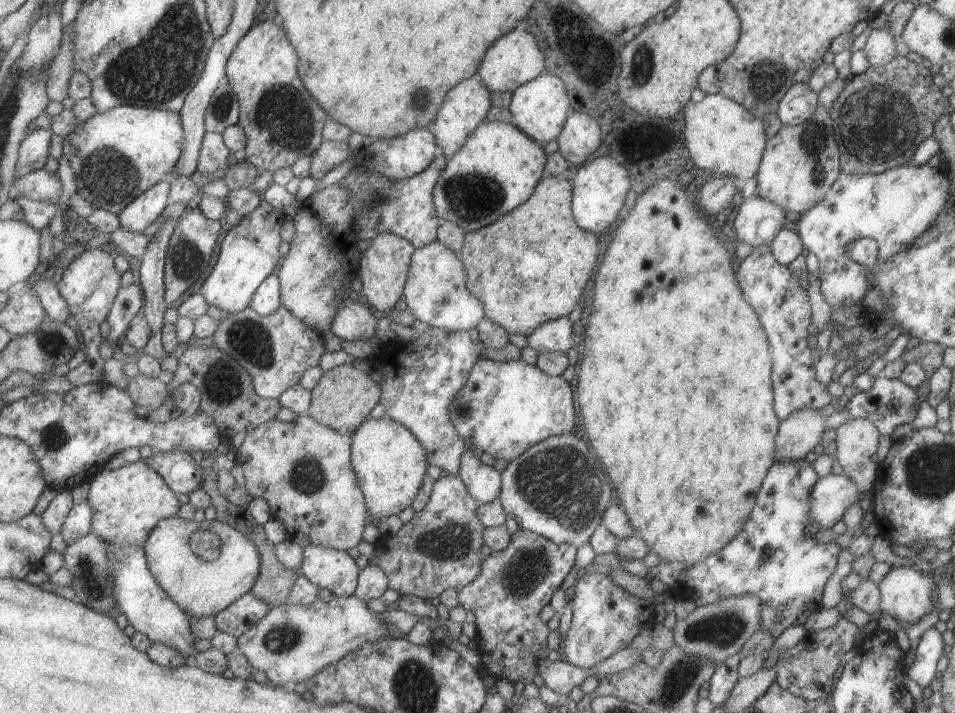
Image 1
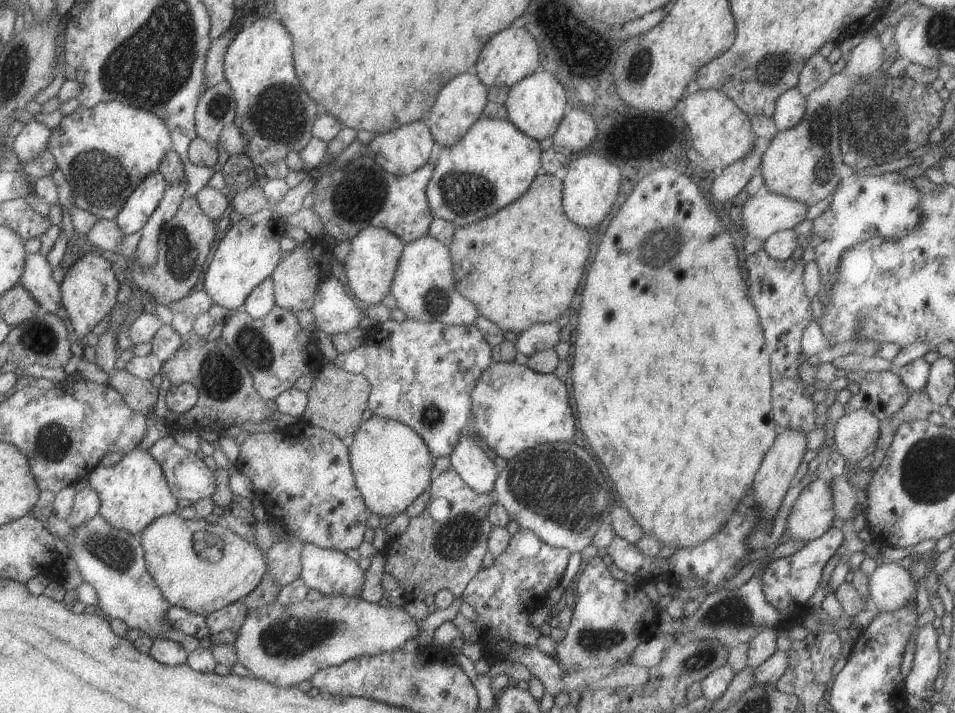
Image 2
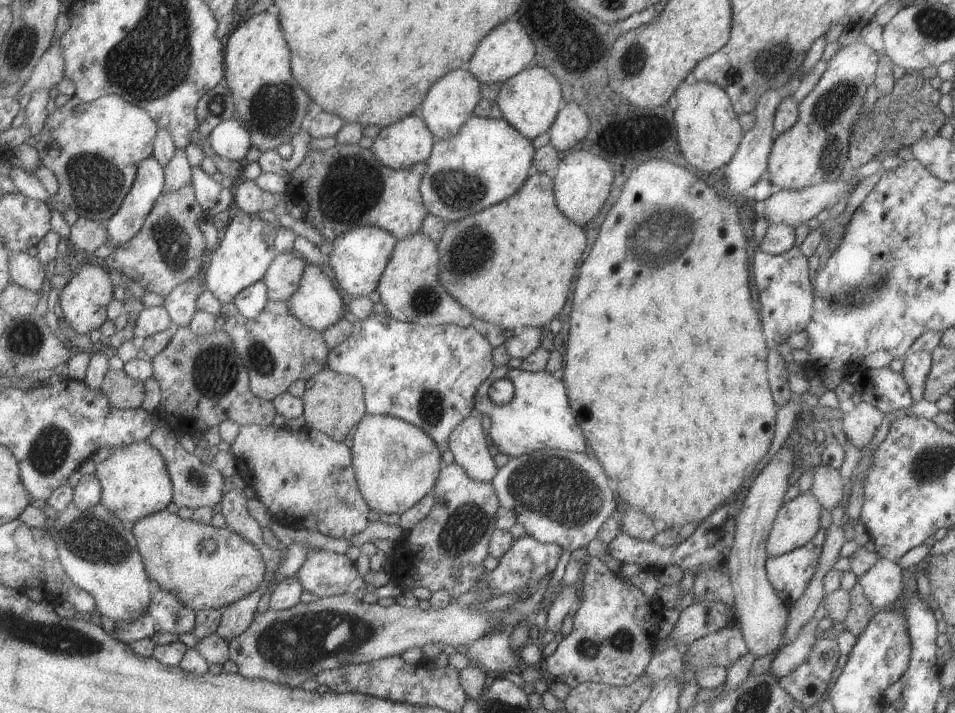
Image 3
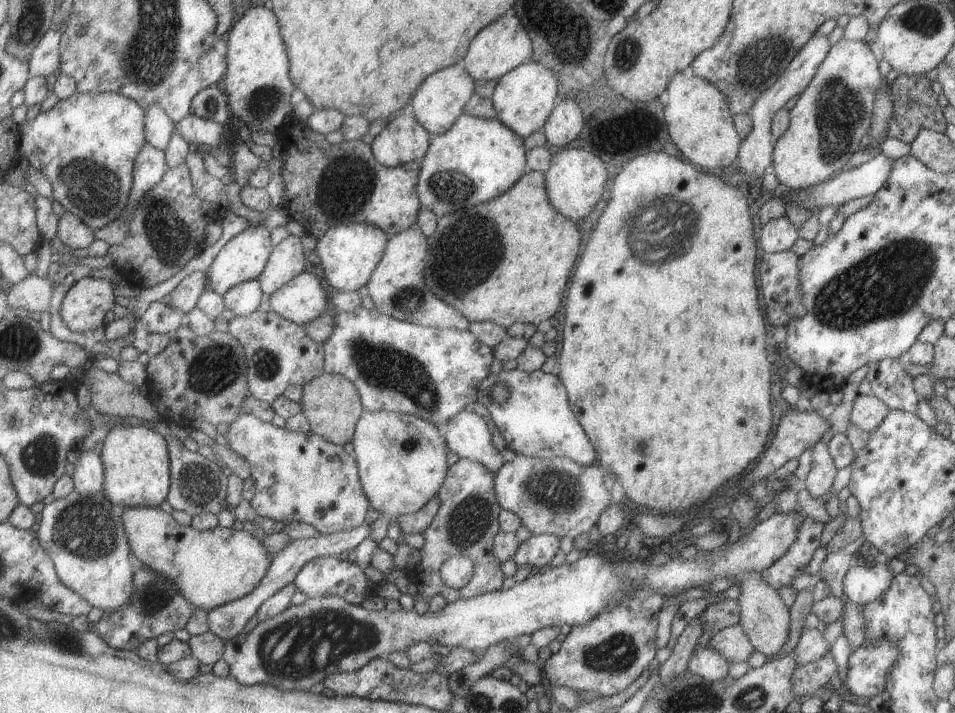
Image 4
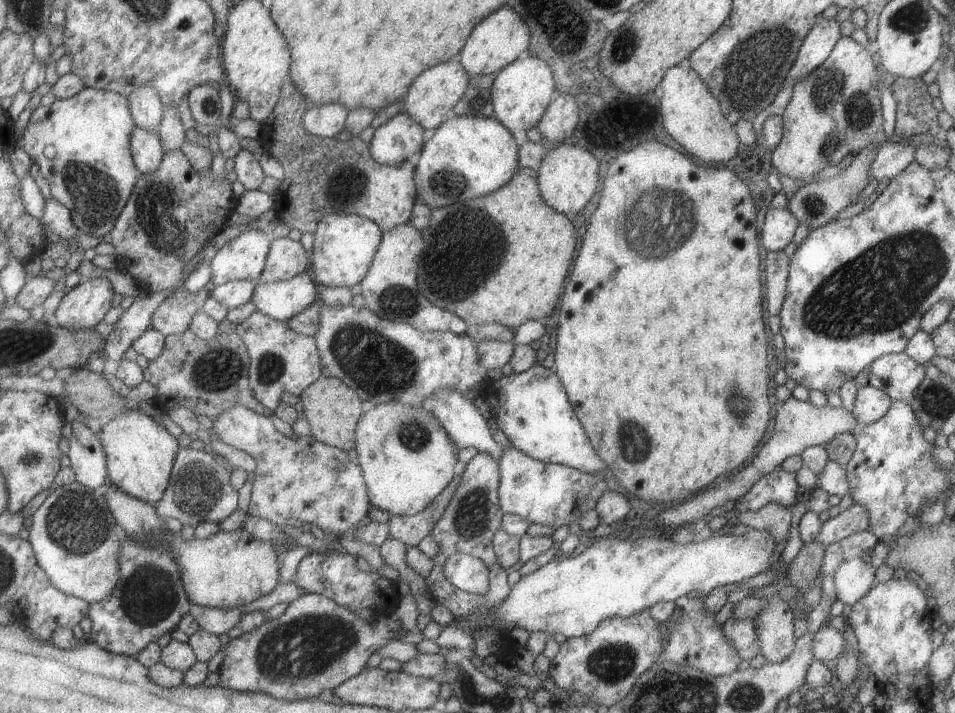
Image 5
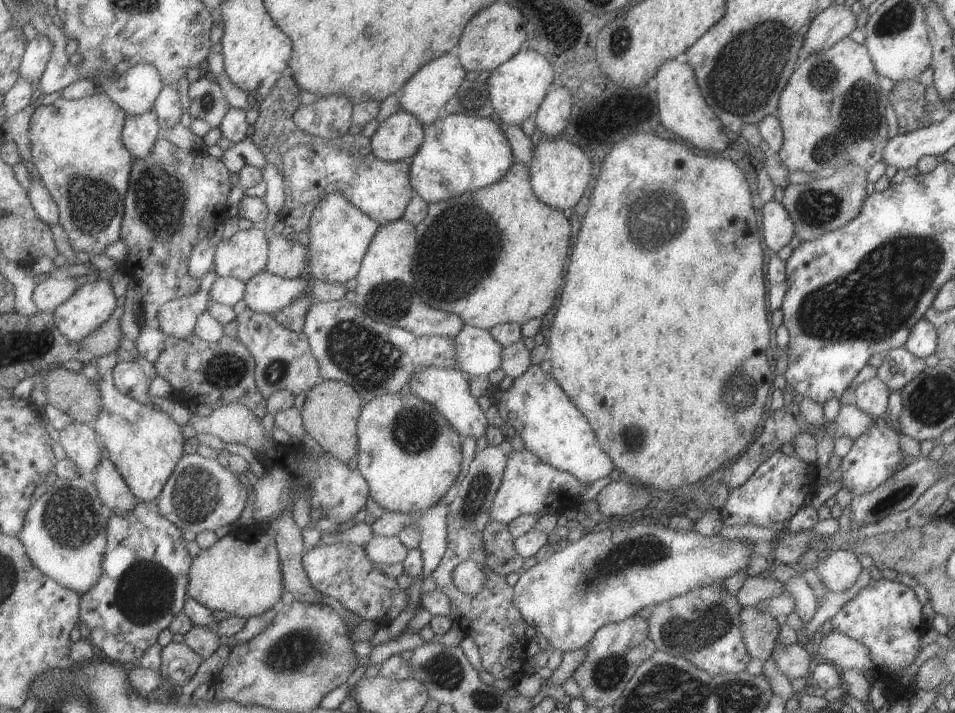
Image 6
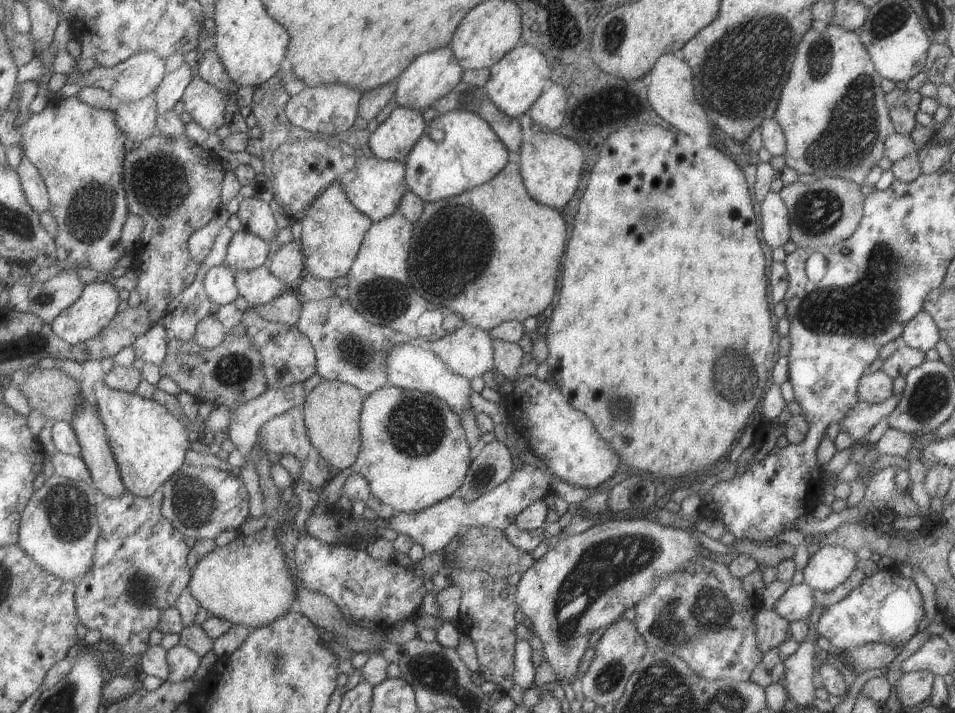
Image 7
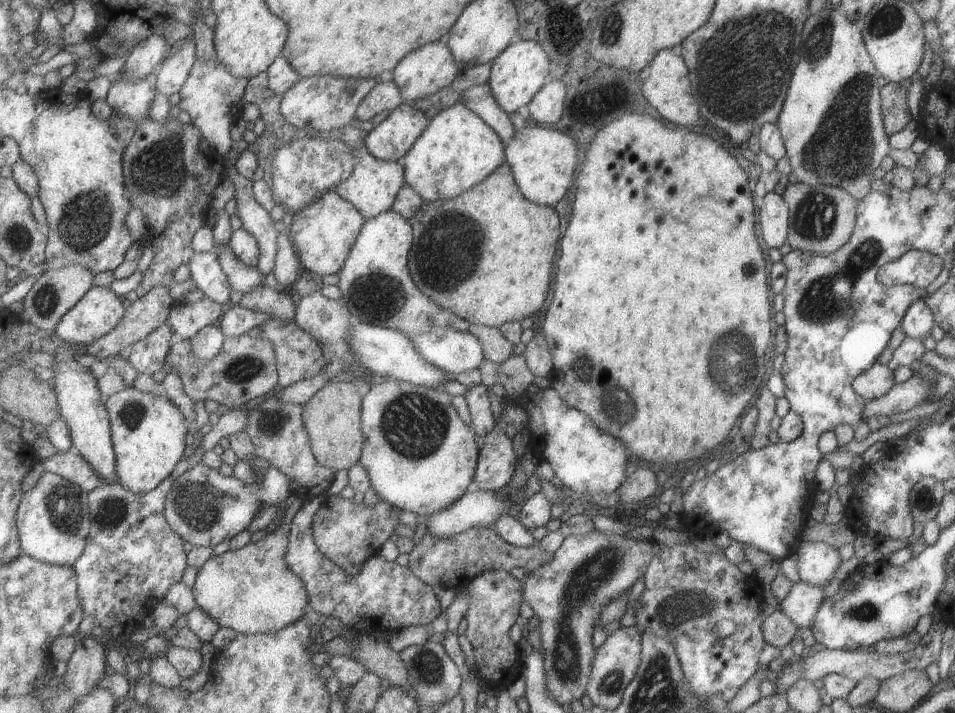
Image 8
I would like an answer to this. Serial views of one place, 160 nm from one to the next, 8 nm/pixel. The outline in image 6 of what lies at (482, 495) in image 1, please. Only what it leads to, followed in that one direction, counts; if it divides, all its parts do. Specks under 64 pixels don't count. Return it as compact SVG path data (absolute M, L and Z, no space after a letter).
M427 366L423 370L417 370L406 388L414 396L420 400L425 400L445 416L445 420L461 434L462 438L471 436L471 438L481 438L486 436L487 424L484 413L479 410L477 400L471 396L469 391L467 376L459 370L453 368L435 368L435 366Z

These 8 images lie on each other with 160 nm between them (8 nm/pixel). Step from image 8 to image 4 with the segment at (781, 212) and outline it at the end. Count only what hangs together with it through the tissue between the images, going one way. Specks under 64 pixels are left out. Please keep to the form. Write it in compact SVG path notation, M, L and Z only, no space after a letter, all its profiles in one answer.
M785 215L768 220L759 230L759 246L765 253L790 250L798 240L798 230Z

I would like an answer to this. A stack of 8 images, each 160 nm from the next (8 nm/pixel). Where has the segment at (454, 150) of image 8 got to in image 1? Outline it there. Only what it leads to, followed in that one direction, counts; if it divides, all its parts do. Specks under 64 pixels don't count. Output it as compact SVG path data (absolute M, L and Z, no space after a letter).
M483 120L467 137L463 146L447 159L434 186L434 207L439 218L459 225L462 231L470 233L495 222L500 216L525 202L542 177L546 155L543 146L521 132L512 122L500 123Z

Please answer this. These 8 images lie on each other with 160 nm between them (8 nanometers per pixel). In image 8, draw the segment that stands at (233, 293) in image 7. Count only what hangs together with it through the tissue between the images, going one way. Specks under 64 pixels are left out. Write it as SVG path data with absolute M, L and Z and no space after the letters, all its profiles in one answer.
M196 252L196 255L187 265L191 278L197 286L203 289L209 298L215 302L231 306L232 284L225 270L221 266L218 254L211 252Z

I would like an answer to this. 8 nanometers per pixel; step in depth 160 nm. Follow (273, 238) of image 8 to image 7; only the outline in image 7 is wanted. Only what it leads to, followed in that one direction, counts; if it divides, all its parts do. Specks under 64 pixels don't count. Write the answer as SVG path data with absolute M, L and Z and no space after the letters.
M242 197L239 200L237 216L241 220L244 229L270 241L273 234L279 230L277 220L273 216L273 208L269 206L267 201L257 197Z

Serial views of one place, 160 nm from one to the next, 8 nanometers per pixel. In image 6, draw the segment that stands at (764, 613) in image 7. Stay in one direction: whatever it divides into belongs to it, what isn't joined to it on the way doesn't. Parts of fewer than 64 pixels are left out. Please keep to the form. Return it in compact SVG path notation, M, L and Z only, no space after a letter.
M743 607L739 614L739 630L744 636L745 650L753 660L771 657L781 625L780 619L759 612L754 607Z

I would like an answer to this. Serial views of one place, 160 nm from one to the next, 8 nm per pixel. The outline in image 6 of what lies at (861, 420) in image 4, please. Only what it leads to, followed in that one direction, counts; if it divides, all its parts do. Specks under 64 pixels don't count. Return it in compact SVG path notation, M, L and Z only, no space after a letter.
M871 378L861 382L855 392L855 405L859 410L871 414L871 418L878 420L887 411L889 388L879 380L879 378Z

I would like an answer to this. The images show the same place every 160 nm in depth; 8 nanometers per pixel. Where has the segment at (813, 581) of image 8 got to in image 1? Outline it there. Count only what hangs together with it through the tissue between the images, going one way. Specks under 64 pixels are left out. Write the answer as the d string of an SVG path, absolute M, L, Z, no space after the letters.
M892 567L877 584L880 590L880 610L893 617L897 622L916 624L924 614L929 614L936 606L936 582L929 572L915 567Z

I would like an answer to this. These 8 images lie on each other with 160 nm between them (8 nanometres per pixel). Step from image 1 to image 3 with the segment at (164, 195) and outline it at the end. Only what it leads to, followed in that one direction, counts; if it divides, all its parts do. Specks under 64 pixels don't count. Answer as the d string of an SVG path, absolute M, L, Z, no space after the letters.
M153 154L144 160L142 164L139 164L137 172L137 180L131 188L131 192L126 196L123 201L122 207L119 212L110 218L107 224L107 232L109 233L108 246L118 247L122 244L127 244L130 240L133 240L135 236L141 232L141 228L147 220L147 216L151 214L157 200L161 194L163 194L166 188L166 168L157 160L157 157Z

